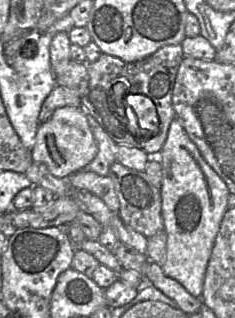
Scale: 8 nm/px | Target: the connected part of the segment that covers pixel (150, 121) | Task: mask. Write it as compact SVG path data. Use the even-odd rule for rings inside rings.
M128 94L124 98L130 132L138 138L152 138L159 132L160 121L154 102L142 94Z

